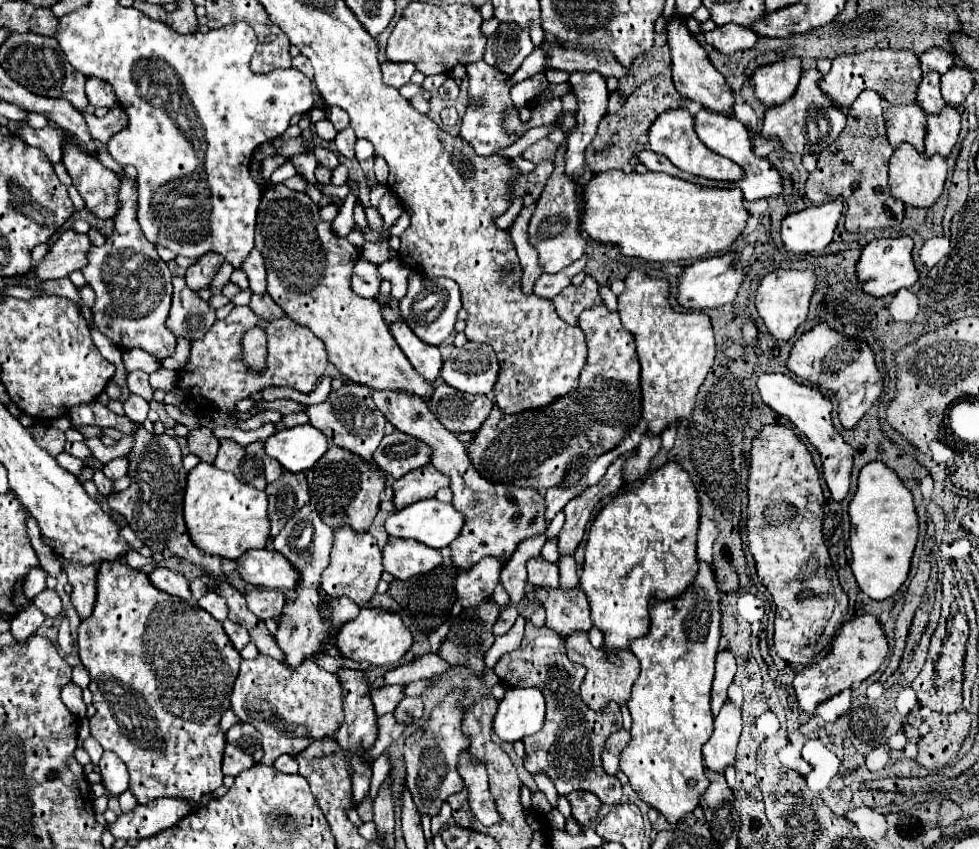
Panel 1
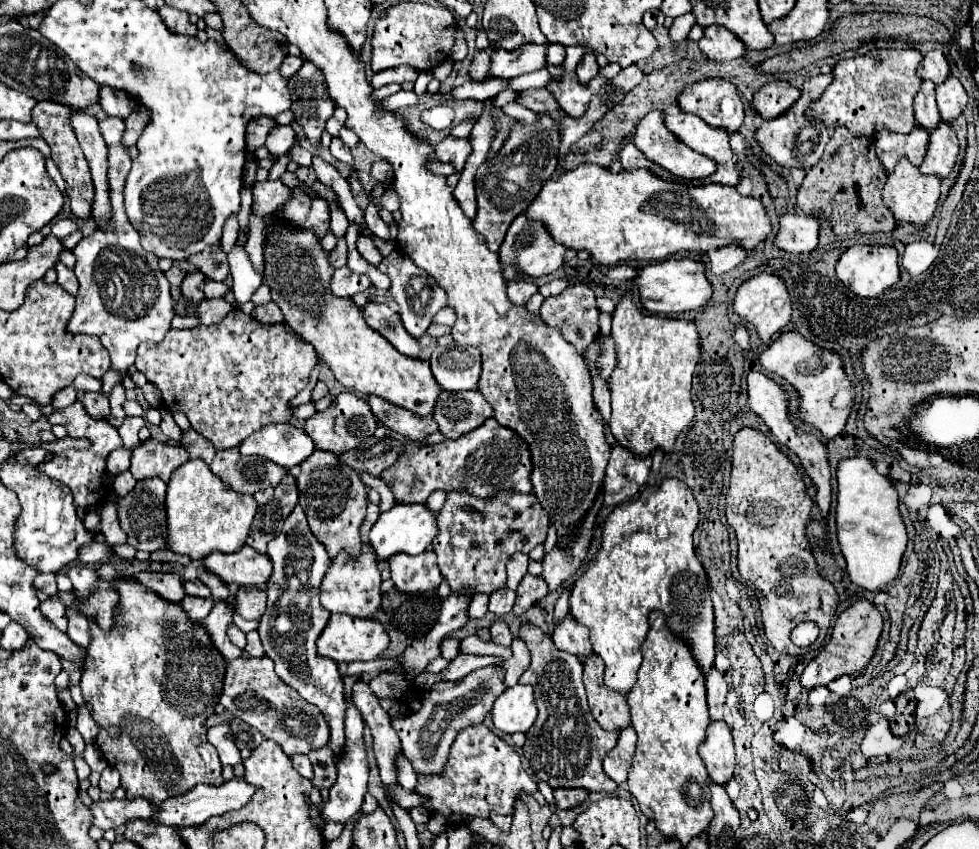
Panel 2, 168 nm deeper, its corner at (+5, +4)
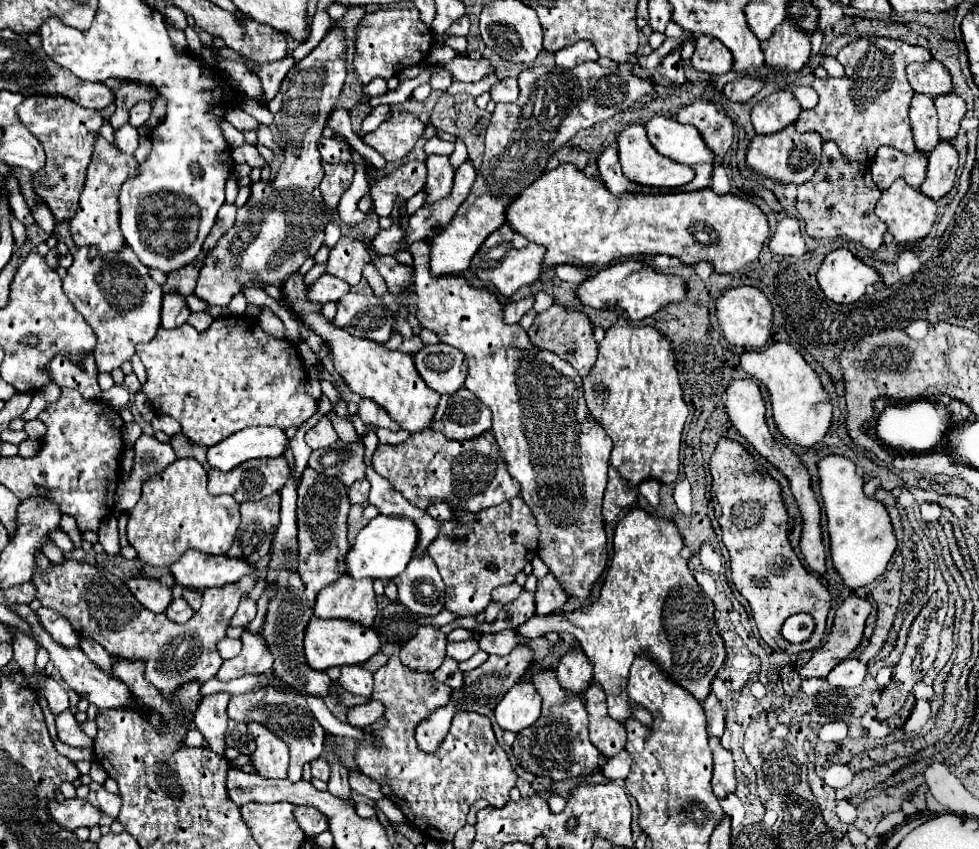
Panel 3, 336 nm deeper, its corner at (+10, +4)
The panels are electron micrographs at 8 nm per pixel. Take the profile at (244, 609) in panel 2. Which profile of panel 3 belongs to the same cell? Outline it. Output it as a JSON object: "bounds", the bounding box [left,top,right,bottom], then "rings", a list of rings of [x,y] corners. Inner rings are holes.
{"bounds":[232,597,258,627],"rings":[[[244,597],[244,599],[240,601],[240,607],[238,607],[236,615],[232,617],[232,625],[242,625],[242,627],[246,627],[246,625],[256,617],[256,611],[258,611],[256,601],[252,601],[250,597]]]}

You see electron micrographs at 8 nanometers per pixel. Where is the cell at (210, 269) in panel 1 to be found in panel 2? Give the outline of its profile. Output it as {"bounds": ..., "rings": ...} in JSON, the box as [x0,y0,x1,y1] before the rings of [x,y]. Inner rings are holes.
{"bounds":[181,271,205,309],"rings":[[[193,271],[193,273],[189,273],[183,279],[183,283],[181,283],[181,295],[185,299],[189,299],[185,303],[187,309],[195,309],[205,299],[205,295],[203,295],[203,273],[201,271]]]}

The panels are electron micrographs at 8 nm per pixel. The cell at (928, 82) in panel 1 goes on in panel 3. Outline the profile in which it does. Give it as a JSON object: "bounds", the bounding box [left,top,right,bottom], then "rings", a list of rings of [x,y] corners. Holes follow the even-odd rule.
{"bounds":[910,93,938,153],"rings":[[[916,93],[910,103],[910,121],[912,133],[916,141],[916,149],[928,153],[936,147],[938,139],[938,117],[932,97],[924,97],[924,93]]]}

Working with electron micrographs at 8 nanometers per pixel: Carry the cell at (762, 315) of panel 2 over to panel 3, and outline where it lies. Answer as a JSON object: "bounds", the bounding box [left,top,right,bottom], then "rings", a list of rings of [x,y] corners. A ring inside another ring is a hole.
{"bounds":[716,287,774,349],"rings":[[[736,287],[736,289],[728,289],[718,301],[716,301],[716,315],[720,321],[720,327],[726,335],[726,339],[732,345],[742,345],[742,347],[754,347],[760,349],[766,345],[766,341],[770,339],[770,329],[774,323],[774,315],[772,315],[772,303],[768,301],[768,297],[756,289],[756,287]]]}

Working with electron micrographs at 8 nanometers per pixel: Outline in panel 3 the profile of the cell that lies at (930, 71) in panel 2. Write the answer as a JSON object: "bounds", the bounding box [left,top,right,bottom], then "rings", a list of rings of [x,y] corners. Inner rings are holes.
{"bounds":[908,59,952,97],"rings":[[[936,59],[924,65],[908,65],[908,81],[916,93],[926,93],[930,97],[952,91],[950,73]]]}

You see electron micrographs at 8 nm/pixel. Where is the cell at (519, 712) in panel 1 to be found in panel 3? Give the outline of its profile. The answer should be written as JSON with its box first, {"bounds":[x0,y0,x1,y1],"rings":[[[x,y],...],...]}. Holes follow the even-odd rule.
{"bounds":[494,681,540,731],"rings":[[[530,681],[516,683],[496,705],[494,717],[504,731],[522,731],[540,717],[540,695]]]}

